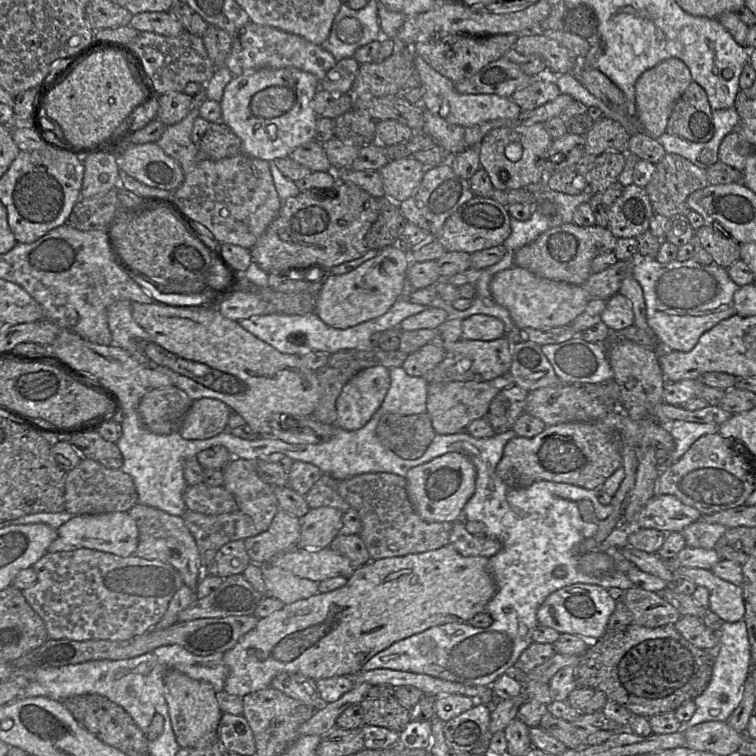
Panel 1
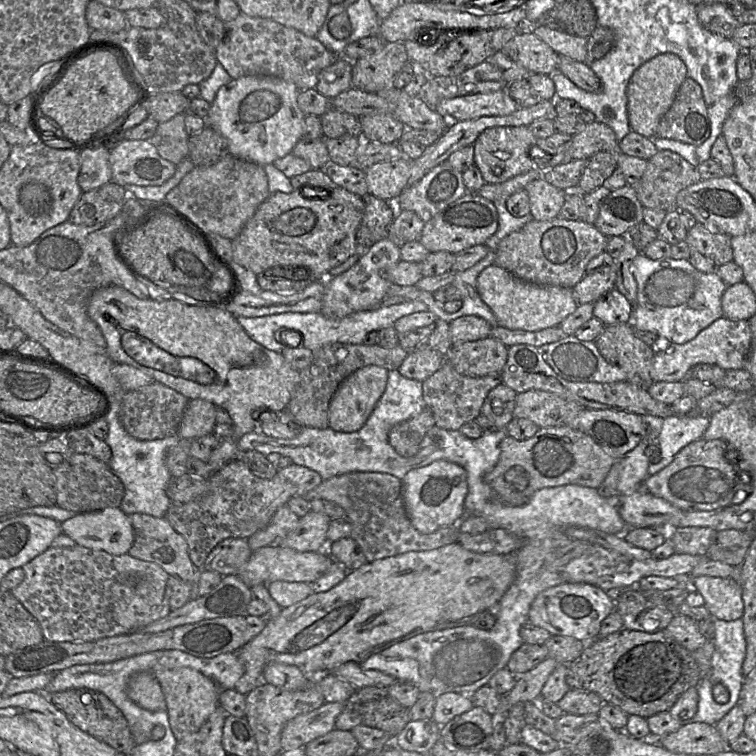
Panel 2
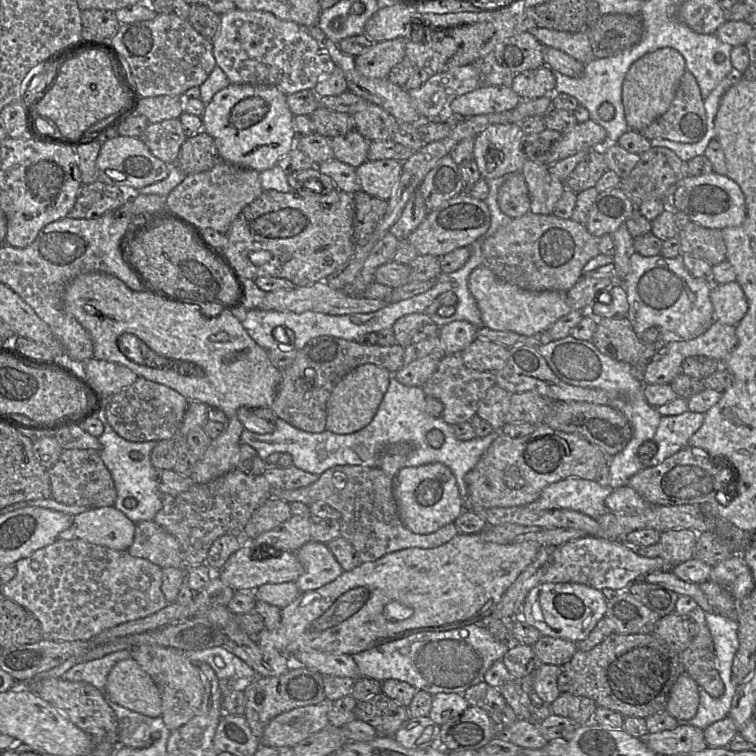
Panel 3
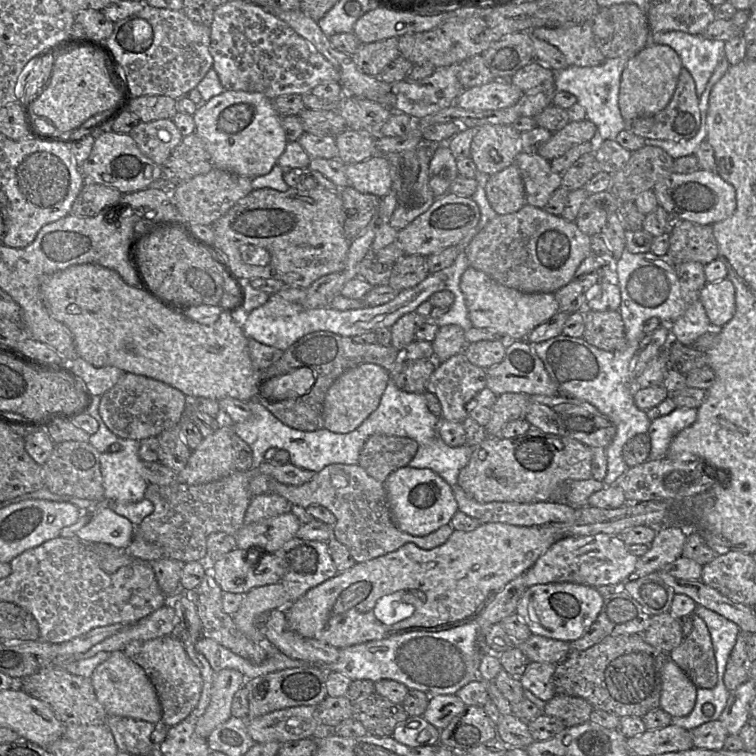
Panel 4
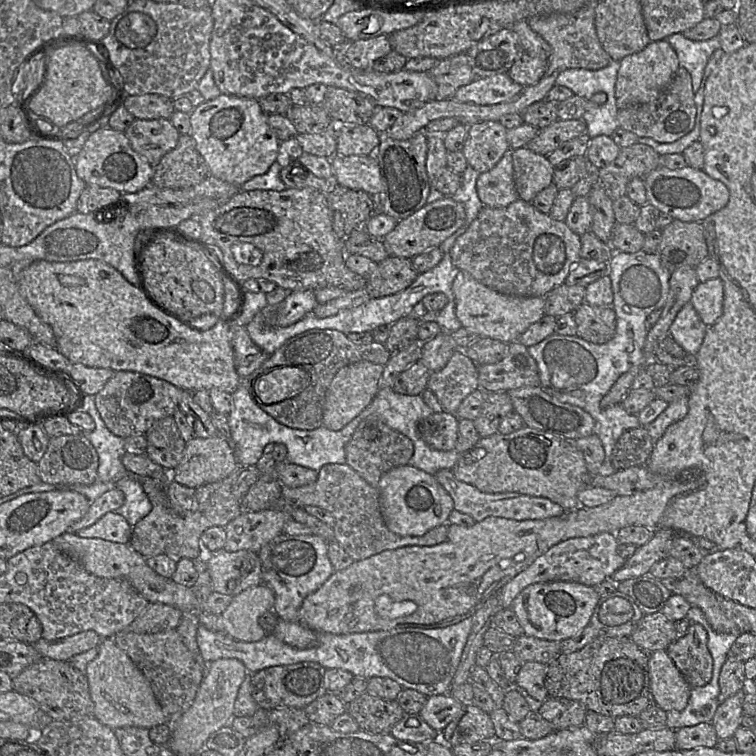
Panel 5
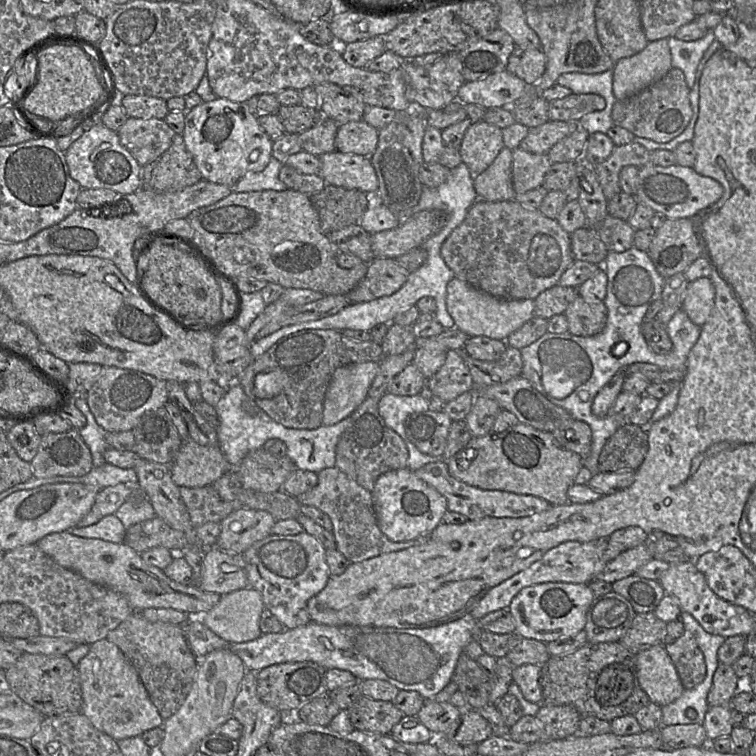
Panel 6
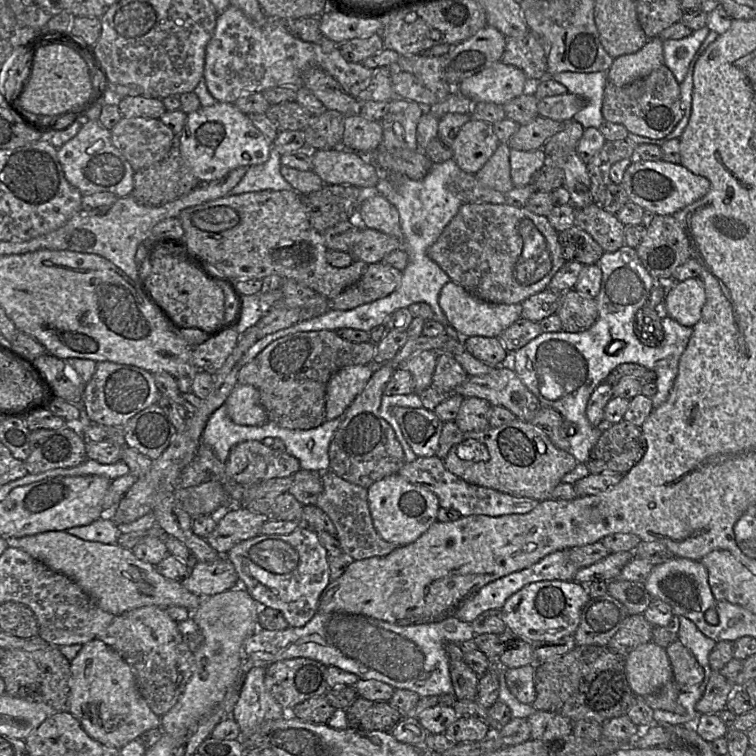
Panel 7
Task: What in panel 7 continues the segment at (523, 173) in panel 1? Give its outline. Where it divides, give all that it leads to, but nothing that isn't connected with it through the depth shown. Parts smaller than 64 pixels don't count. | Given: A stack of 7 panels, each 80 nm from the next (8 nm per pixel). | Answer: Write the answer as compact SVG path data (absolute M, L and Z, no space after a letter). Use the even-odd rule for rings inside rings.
M470 119L453 140L453 160L458 167L475 175L488 162L500 145L493 124Z

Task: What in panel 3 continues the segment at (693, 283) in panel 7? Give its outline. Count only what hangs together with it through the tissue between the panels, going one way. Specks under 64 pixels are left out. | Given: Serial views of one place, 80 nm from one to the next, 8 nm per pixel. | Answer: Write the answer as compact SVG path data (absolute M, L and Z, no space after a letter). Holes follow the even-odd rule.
M736 281L713 284L710 300L714 309L714 321L736 326L748 311L747 298Z

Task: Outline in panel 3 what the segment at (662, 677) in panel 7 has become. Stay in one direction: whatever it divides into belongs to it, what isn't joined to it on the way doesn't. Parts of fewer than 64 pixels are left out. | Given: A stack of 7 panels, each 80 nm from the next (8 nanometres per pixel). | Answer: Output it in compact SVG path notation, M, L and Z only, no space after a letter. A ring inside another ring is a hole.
M684 671L670 691L666 711L677 720L693 718L699 706L699 689L696 681Z

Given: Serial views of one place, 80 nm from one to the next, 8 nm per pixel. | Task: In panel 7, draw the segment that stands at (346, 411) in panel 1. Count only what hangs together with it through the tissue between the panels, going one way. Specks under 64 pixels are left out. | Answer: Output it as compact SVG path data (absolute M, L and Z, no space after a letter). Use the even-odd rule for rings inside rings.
M352 365L336 372L327 385L326 420L342 417L372 377L375 365Z

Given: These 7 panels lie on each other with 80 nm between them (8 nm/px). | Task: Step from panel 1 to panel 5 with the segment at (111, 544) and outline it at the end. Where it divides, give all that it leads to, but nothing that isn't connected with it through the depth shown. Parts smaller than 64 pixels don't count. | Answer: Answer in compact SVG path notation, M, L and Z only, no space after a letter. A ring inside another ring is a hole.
M108 512L93 525L79 530L76 535L82 538L101 538L104 540L129 544L132 526L116 512Z

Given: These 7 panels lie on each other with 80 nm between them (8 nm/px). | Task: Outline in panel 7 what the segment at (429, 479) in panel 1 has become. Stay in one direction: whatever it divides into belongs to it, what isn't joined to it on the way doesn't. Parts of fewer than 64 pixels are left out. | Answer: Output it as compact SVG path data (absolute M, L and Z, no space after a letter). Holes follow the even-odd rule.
M398 473L373 483L367 491L375 530L385 541L397 547L413 543L437 521L440 509L438 497L430 490L410 483Z

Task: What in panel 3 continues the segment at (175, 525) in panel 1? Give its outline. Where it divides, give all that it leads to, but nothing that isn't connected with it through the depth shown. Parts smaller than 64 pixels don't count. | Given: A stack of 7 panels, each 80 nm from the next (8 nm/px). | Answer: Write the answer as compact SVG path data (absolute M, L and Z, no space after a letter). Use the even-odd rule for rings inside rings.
M153 520L135 523L134 541L127 552L161 568L187 567L179 541Z

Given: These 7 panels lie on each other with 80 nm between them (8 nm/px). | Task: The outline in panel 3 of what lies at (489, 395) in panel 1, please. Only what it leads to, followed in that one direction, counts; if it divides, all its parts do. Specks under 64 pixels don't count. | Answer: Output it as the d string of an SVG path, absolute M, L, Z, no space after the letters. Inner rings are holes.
M445 355L440 359L437 370L424 384L423 390L426 397L439 400L443 405L442 420L455 425L462 422L469 422L485 396L489 388L496 385L495 372L479 372L465 366L460 355Z

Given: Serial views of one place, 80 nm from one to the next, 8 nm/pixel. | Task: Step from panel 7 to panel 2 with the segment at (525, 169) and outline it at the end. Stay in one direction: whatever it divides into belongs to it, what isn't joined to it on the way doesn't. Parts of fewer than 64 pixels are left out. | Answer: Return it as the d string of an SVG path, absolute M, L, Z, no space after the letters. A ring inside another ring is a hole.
M538 178L526 186L530 199L530 215L534 220L548 221L559 217L566 192Z

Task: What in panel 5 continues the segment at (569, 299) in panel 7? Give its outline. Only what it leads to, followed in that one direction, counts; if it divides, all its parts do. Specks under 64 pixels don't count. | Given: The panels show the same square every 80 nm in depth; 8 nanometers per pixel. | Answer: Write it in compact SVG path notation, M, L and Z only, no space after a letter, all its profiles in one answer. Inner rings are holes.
M581 304L573 316L577 324L576 336L594 344L610 341L616 331L616 313L612 307Z

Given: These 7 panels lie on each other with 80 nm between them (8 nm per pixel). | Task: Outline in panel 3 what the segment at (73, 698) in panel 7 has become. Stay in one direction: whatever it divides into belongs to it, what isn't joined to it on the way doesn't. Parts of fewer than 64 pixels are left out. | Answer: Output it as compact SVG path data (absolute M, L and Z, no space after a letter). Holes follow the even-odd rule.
M132 658L114 665L107 678L105 694L108 700L145 716L156 718L162 714L157 685Z

